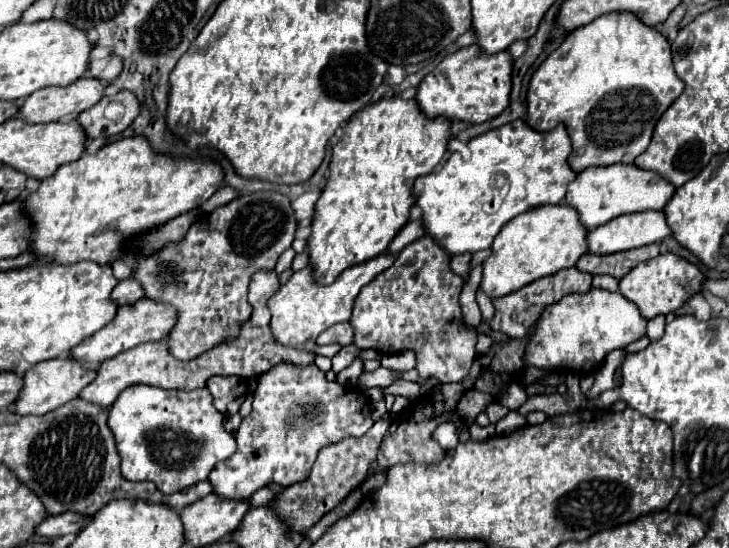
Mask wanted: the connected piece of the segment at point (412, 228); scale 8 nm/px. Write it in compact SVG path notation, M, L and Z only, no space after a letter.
M420 220L408 222L408 224L396 234L396 238L394 238L392 244L388 246L386 254L398 254L404 246L408 246L410 242L414 242L414 240L420 238L420 236L424 236L424 232L422 232L422 222L420 222Z

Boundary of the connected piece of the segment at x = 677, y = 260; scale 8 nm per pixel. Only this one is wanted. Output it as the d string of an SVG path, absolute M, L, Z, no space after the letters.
M660 254L654 260L648 260L644 264L638 264L620 280L620 294L626 296L630 302L634 302L640 308L640 314L650 320L658 314L668 314L678 310L688 298L692 298L702 284L704 276L700 270L686 262L684 258L676 254Z

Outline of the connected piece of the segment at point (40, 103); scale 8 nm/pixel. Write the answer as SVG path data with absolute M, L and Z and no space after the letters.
M80 78L68 86L42 88L28 96L18 108L18 116L30 124L72 120L76 112L94 106L104 96L104 84L94 78Z

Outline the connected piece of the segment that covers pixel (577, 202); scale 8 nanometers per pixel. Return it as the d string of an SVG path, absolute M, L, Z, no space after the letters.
M614 164L608 168L586 168L580 172L570 184L564 202L572 206L578 212L580 222L594 230L606 222L610 222L616 216L632 214L632 212L646 212L646 210L662 210L666 202L674 194L674 186L664 178L660 178L656 172L640 170L634 164Z

